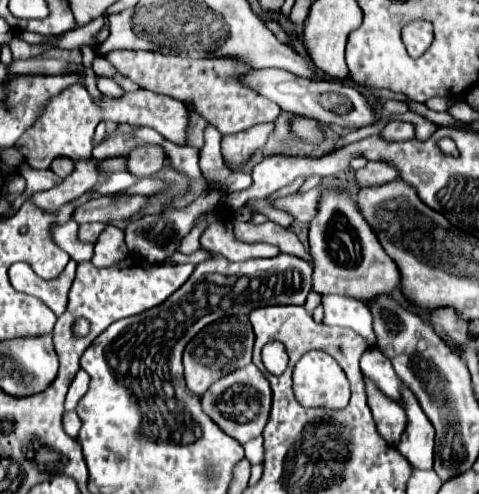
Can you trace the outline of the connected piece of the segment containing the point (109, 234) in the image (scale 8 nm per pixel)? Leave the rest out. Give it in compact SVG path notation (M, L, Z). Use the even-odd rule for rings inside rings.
M108 225L102 237L95 243L92 263L96 267L110 267L128 257L128 253L130 251L124 243L124 231L114 225Z

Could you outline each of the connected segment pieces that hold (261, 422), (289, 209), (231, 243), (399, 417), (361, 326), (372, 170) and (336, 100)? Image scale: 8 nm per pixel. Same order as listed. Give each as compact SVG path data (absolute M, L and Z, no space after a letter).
M254 363L236 369L216 383L210 385L210 389L202 395L202 409L204 413L230 437L234 437L240 443L246 443L254 437L258 437L264 431L266 419L270 415L270 403L272 403L272 391L264 375L258 371Z
M310 189L306 193L292 193L288 197L272 199L270 205L274 209L280 209L280 211L292 215L294 221L308 223L314 217L314 207L318 203L318 195L320 195L320 189Z
M216 221L212 223L204 235L202 235L202 249L214 249L220 251L222 255L226 255L232 261L242 261L242 259L250 259L250 257L274 257L278 255L278 247L268 245L268 243L244 243L240 239L236 239L232 223L226 221Z
M366 383L366 393L378 433L384 437L388 445L398 445L402 433L406 431L406 421L408 421L404 409L400 407L400 403L386 399L376 387L370 387L370 383Z
M324 295L324 325L348 327L362 335L368 347L376 347L376 335L372 331L372 315L364 301L346 295Z
M370 161L364 169L356 171L356 179L362 187L366 185L382 185L400 177L400 171L384 161Z
M258 69L258 71L250 71L244 81L254 87L260 95L272 99L274 103L278 103L284 111L288 113L298 113L310 119L316 119L320 123L334 123L334 125L342 125L342 127L370 127L376 123L376 111L374 107L368 103L368 99L354 87L344 85L340 81L308 81L308 79L300 79L296 75L290 75L288 71L282 69Z

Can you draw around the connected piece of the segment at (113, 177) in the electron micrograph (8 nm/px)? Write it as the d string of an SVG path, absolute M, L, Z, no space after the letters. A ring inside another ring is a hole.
M118 171L118 173L108 173L102 183L96 183L96 189L100 195L114 195L120 191L126 191L128 187L136 185L140 179L130 175L128 171Z

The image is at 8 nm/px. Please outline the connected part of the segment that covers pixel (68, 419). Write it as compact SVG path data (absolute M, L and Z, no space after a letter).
M66 411L66 413L64 413L64 431L66 431L70 437L74 437L74 439L78 437L80 425L82 425L82 423L80 423L80 419L78 419L78 415L76 415L74 411L70 411L70 413Z

